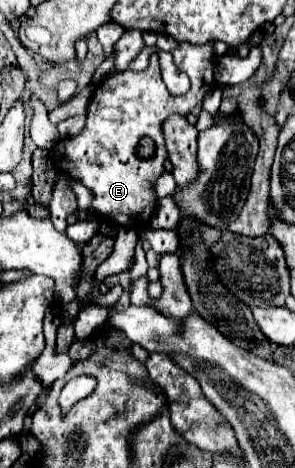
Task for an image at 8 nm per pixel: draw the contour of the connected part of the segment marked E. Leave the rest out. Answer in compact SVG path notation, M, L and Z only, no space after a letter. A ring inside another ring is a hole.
M180 43L180 47L172 53L174 65L180 67L180 71L188 71L192 81L192 87L186 95L174 97L168 93L160 75L158 53L152 53L146 71L116 72L100 83L88 107L88 121L82 133L76 137L64 137L56 143L52 155L58 161L60 171L92 187L96 195L92 203L94 213L106 215L120 225L148 225L148 219L158 203L154 183L164 173L164 161L168 159L162 123L172 113L190 113L198 103L202 103L204 95L216 87L212 45L214 43ZM142 137L150 137L156 143L154 155L148 159L142 159L136 153L138 141Z

